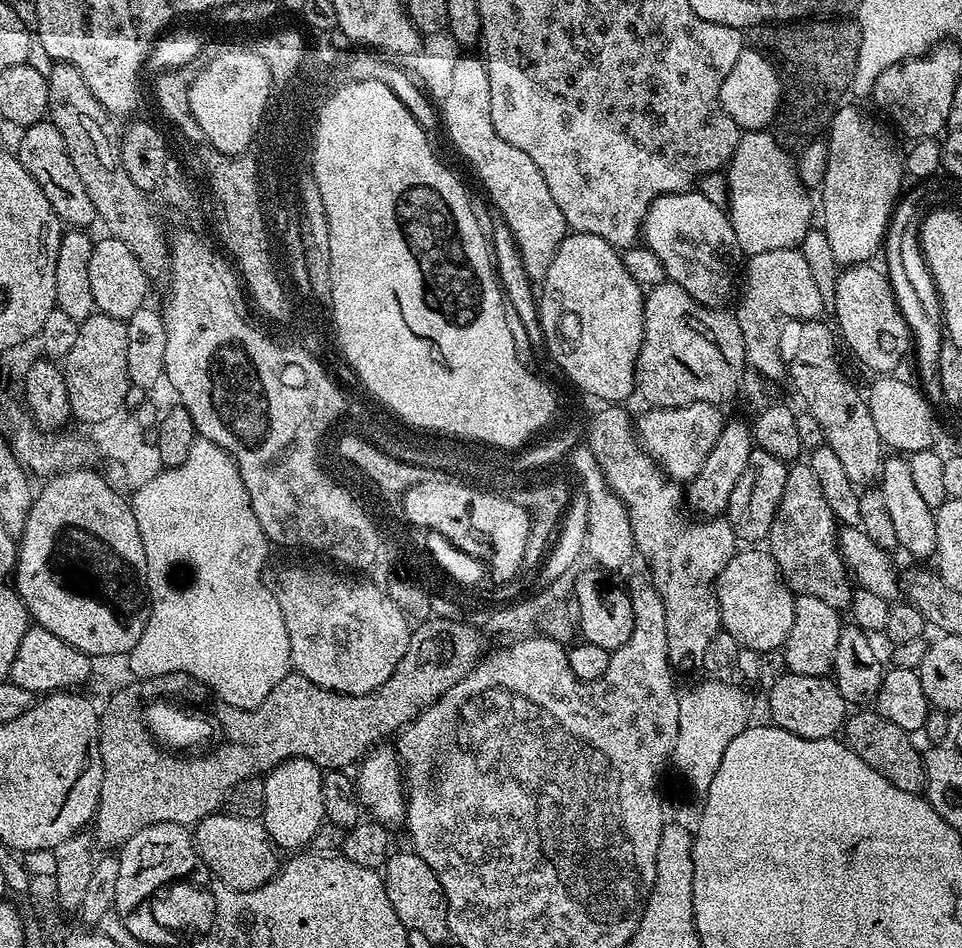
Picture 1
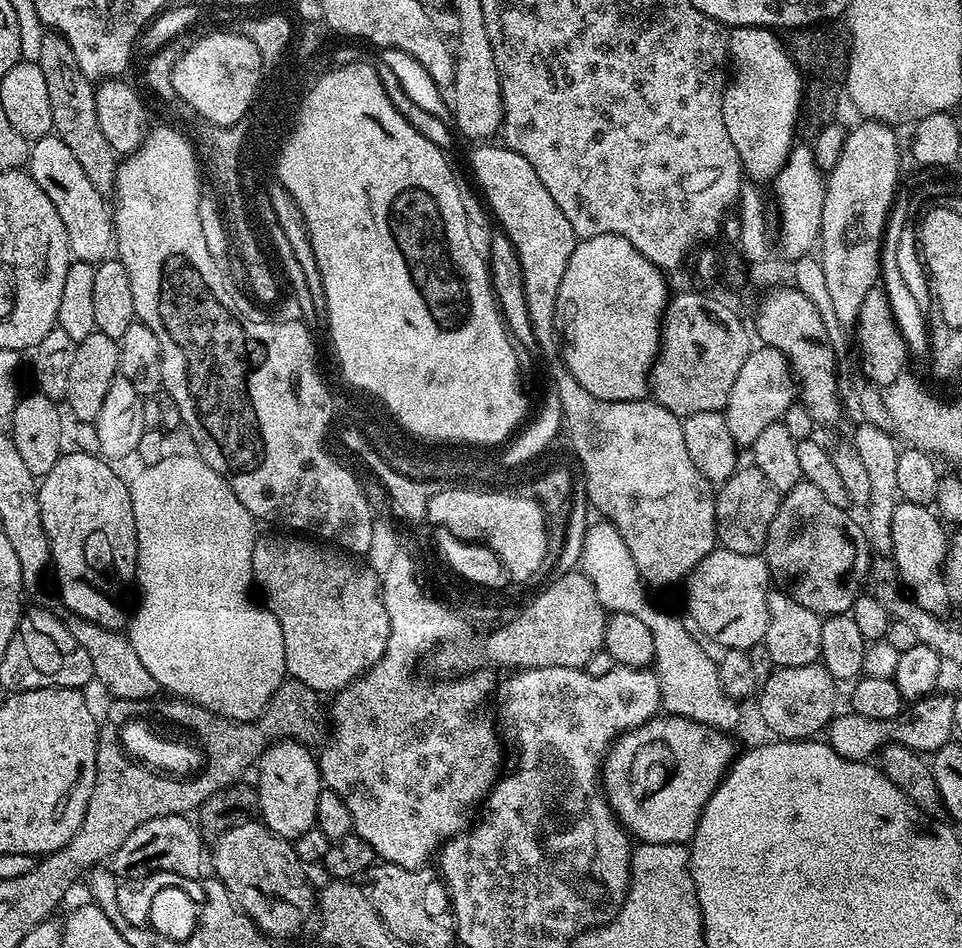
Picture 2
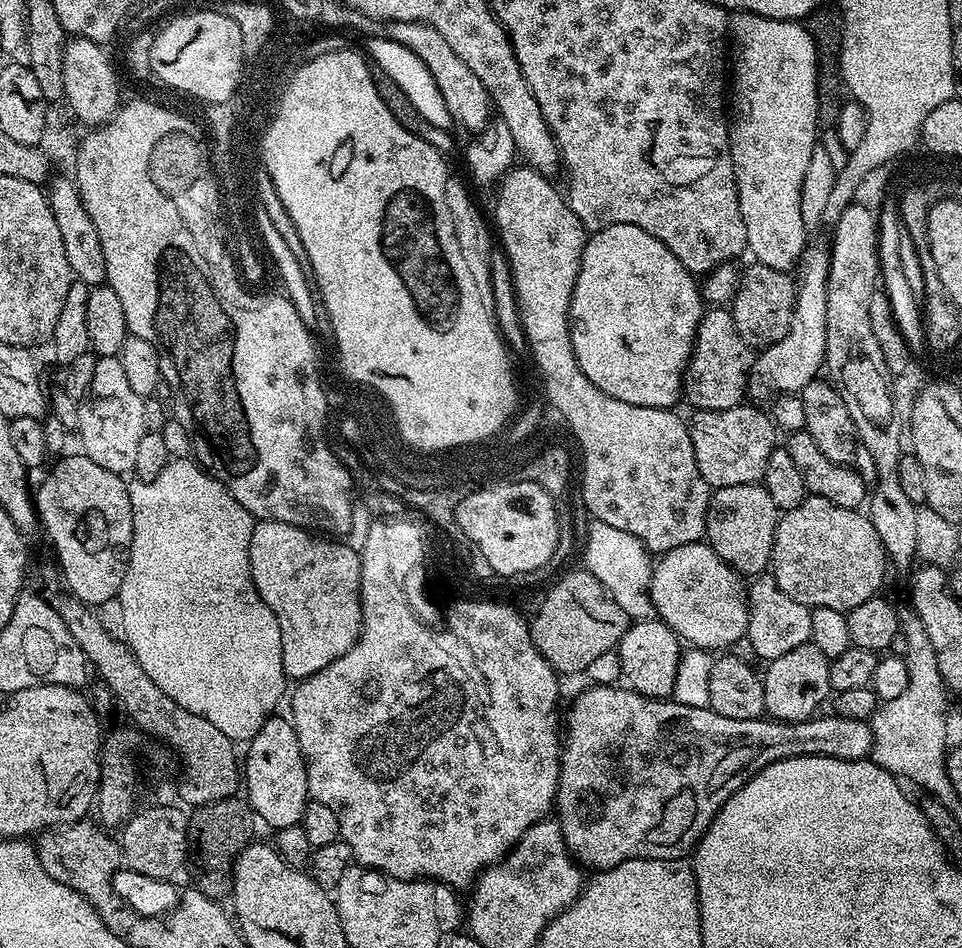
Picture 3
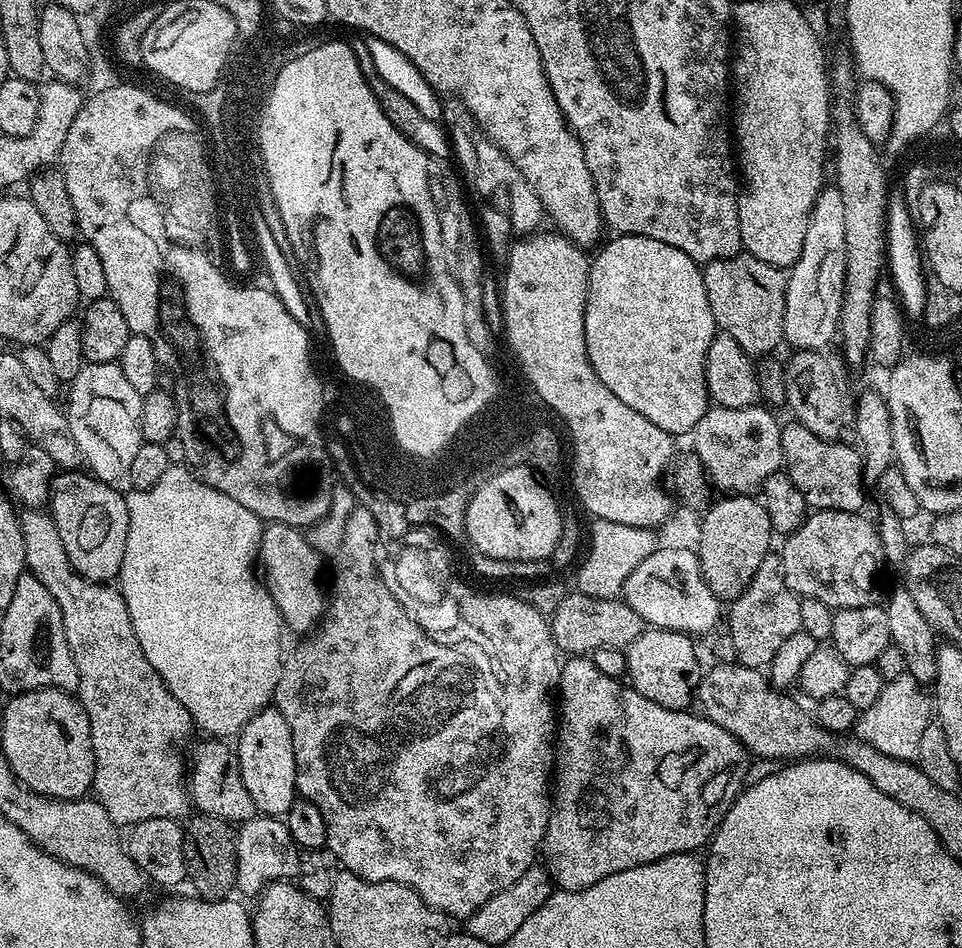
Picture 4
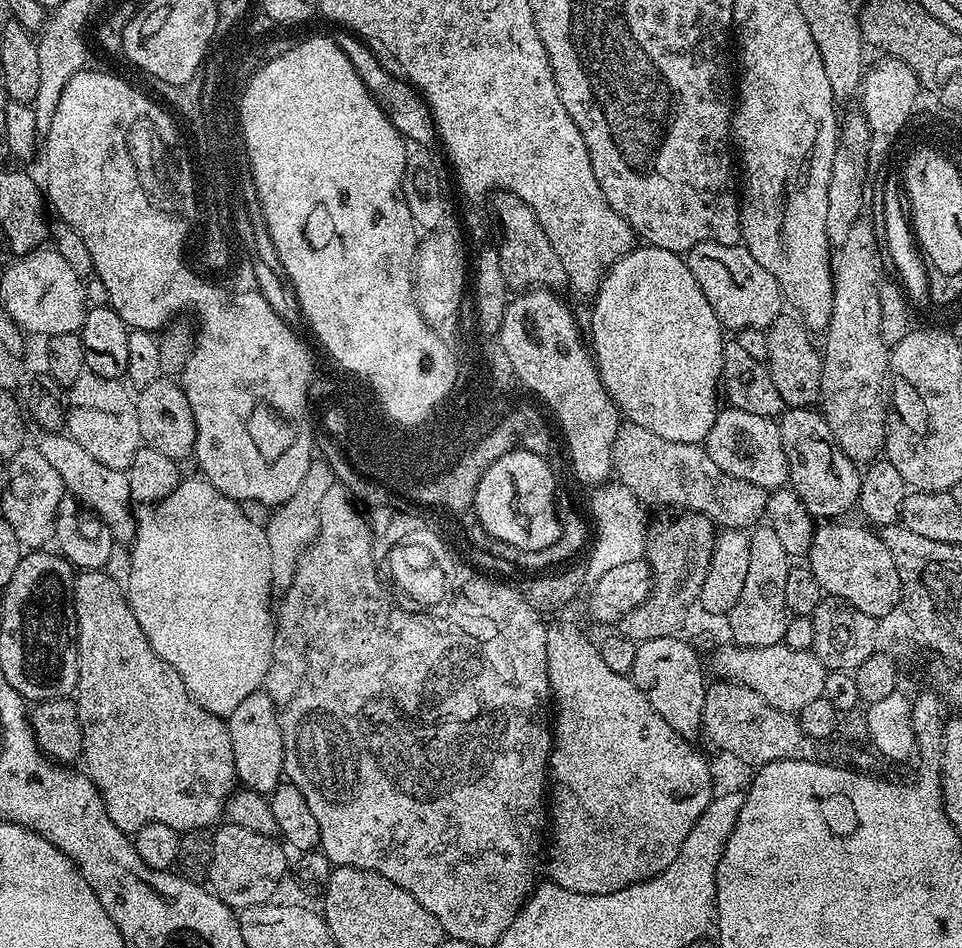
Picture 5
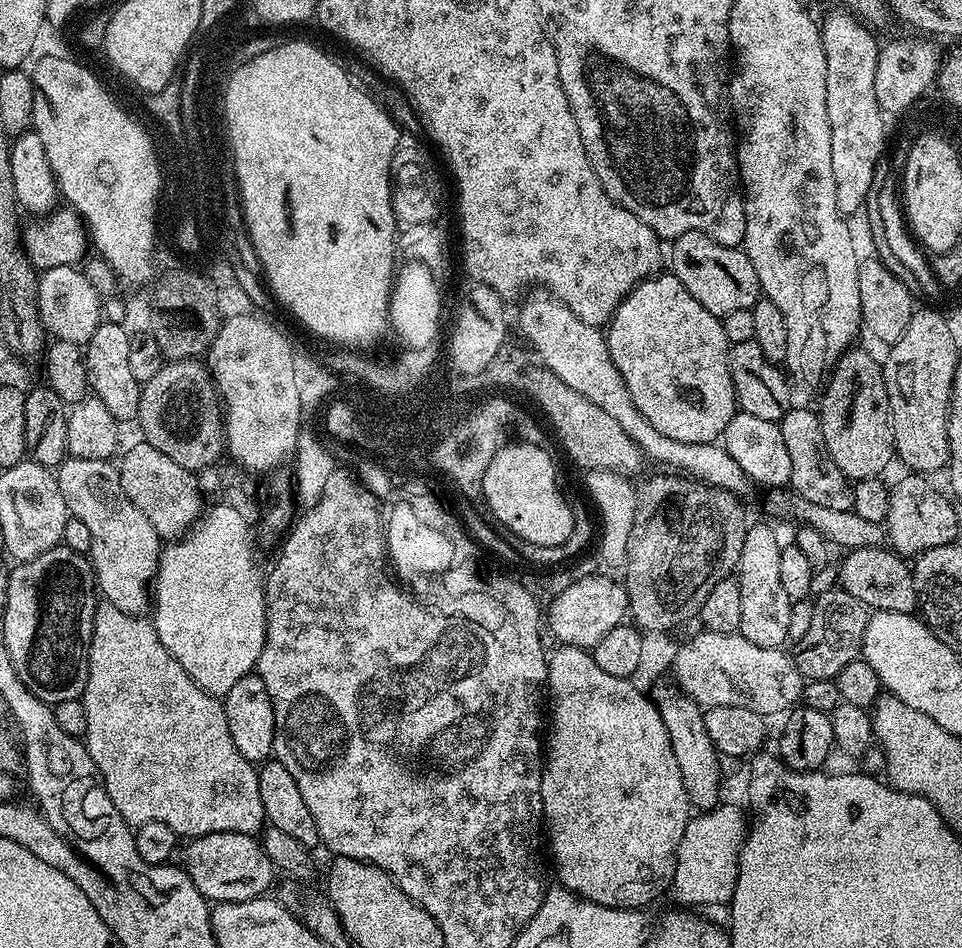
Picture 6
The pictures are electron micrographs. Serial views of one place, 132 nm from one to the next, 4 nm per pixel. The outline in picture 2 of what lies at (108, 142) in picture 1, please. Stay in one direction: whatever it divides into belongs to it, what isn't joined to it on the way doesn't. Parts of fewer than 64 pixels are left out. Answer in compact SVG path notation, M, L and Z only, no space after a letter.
M45 31L36 63L46 78L46 90L50 93L52 132L60 136L66 146L70 146L74 158L78 158L78 166L86 170L86 178L94 182L96 189L105 194L111 193L116 182L118 156L107 144L98 126L93 81L82 74L82 66L78 66L78 58L74 58L70 42L66 42L66 38L58 32Z

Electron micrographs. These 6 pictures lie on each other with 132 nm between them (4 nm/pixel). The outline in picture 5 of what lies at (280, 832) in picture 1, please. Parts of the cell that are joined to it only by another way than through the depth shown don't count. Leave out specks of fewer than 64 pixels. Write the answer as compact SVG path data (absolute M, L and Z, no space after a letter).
M267 691L249 694L234 711L226 717L230 730L230 746L234 750L234 766L237 781L251 792L272 793L285 779L284 747L280 715Z

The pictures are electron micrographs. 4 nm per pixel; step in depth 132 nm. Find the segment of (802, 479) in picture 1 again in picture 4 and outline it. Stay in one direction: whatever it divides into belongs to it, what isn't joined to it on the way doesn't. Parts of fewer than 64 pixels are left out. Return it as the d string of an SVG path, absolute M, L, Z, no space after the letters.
M816 510L798 526L798 530L787 533L784 549L778 552L780 565L784 571L784 581L790 590L801 598L818 598L826 606L837 608L865 608L877 603L880 596L880 571L886 568L880 534L875 523L872 524L860 512L825 512Z

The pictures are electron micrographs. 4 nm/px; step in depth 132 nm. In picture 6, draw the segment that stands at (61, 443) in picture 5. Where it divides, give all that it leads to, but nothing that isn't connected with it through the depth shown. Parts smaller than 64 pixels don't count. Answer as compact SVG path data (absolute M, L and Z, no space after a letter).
M68 456L55 469L55 474L58 490L62 490L62 498L66 498L69 517L83 522L90 530L90 559L101 597L131 616L147 613L162 537L150 526L150 518L126 498L119 467L112 460Z

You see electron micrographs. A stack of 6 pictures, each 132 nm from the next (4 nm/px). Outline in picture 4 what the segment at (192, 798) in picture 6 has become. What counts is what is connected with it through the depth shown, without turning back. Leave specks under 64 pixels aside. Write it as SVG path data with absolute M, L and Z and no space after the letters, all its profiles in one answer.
M29 508L21 511L19 518L27 571L38 578L38 582L50 590L54 602L58 602L66 642L70 646L70 654L74 654L74 666L78 666L78 699L86 710L86 718L90 718L90 738L96 759L92 783L95 799L99 800L106 814L110 814L118 826L131 826L150 818L180 820L187 817L190 797L186 783L186 760L180 757L180 747L189 743L188 735L194 732L192 716L186 706L182 706L182 702L170 694L158 670L154 670L146 654L142 654L142 646L138 646L138 638L130 622L130 610L126 610L119 587L108 582L88 580L74 570L66 554L66 546L62 546L62 538L58 538L58 526L54 526L47 511Z

